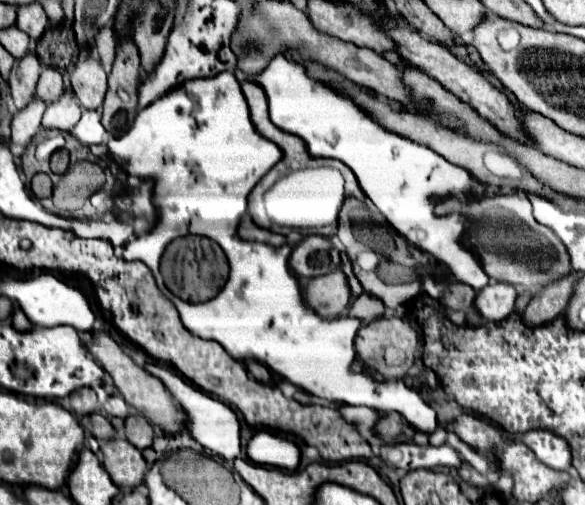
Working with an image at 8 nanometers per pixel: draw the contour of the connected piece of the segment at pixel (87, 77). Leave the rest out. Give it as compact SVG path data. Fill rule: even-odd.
M82 55L72 69L72 89L86 109L100 109L106 95L106 71L98 59Z

